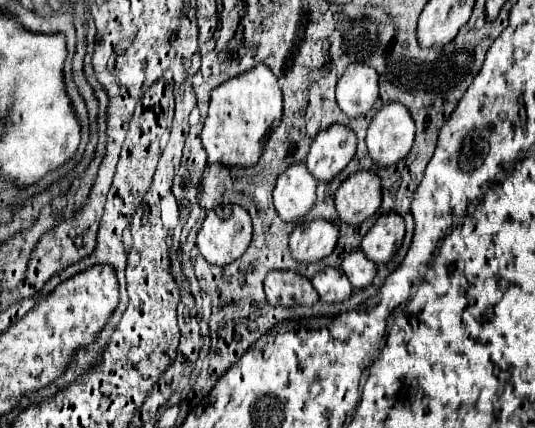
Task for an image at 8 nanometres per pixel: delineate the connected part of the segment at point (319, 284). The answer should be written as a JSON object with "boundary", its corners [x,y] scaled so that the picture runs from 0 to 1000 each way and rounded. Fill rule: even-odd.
{"boundary":[[[613,621],[609,631],[598,631],[598,640],[587,640],[583,664],[602,706],[639,706],[658,687],[658,668],[636,626]]]}

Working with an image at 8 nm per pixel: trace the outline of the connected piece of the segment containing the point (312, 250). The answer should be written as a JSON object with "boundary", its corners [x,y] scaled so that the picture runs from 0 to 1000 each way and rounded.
{"boundary":[[[609,509],[557,523],[542,547],[542,589],[561,612],[594,612],[621,593],[632,565],[632,528]]]}

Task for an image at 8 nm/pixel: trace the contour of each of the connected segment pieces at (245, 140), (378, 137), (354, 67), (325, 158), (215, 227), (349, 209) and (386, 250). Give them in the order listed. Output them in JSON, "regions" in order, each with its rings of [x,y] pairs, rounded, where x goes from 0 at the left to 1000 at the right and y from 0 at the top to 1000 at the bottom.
{"regions":[[[[475,154],[426,192],[415,192],[396,210],[393,229],[393,257],[381,280],[381,304],[378,304],[378,336],[389,355],[389,379],[411,379],[422,388],[475,388],[482,369],[490,364],[490,336],[501,313],[501,304],[516,299],[527,276],[527,210],[520,201],[520,182],[508,173],[501,154]]],[[[751,238],[718,243],[695,276],[684,336],[692,369],[710,388],[729,388],[751,374],[774,332],[774,276]]],[[[654,150],[632,187],[628,234],[650,276],[680,271],[707,234],[707,173],[684,150]]],[[[643,290],[598,304],[579,341],[572,388],[594,421],[621,421],[665,360],[665,313]]],[[[426,477],[426,481],[407,481],[407,486],[396,486],[374,537],[370,537],[370,551],[366,551],[366,570],[374,579],[374,593],[400,621],[422,621],[437,607],[445,607],[464,570],[471,561],[471,519],[467,519],[467,500],[445,481],[445,477]]],[[[695,397],[654,407],[628,444],[632,509],[650,523],[677,523],[714,472],[714,425]]],[[[718,495],[677,556],[677,589],[703,617],[725,612],[755,556],[755,514],[740,495]]]]}

